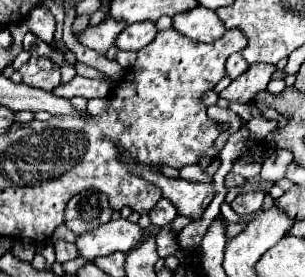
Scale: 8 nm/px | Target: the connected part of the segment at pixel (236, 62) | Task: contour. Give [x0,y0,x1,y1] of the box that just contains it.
[225,54,247,80]

